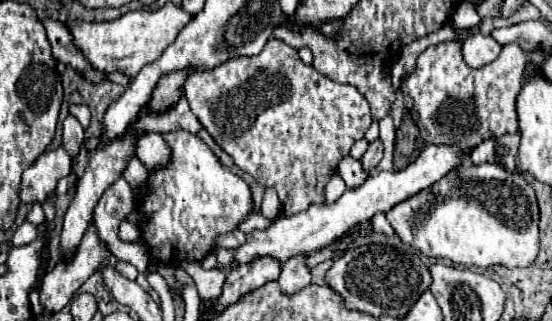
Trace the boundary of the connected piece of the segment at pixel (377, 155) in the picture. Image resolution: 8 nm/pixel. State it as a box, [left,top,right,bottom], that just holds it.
[359,140,381,172]

